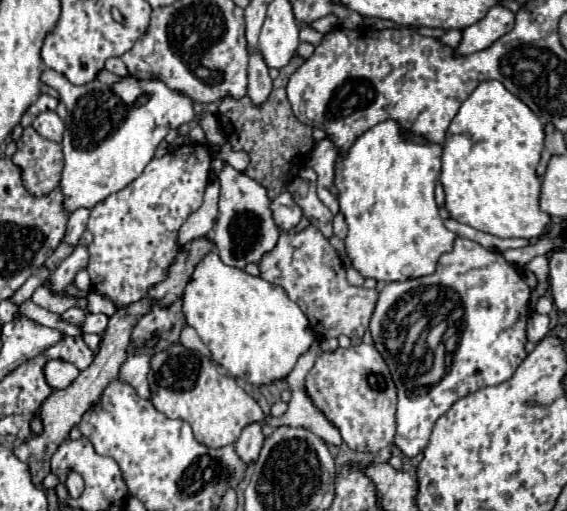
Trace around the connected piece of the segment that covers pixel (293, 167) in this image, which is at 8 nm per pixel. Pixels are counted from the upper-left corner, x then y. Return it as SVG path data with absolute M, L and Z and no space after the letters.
M293 56L291 62L279 70L279 76L273 80L273 92L265 102L265 106L257 108L245 96L241 100L225 98L217 108L217 118L221 122L221 128L225 130L231 148L245 150L251 158L247 166L247 176L265 186L269 190L269 198L275 198L281 192L285 192L289 180L297 176L297 172L303 168L309 156L309 150L315 146L313 128L295 118L285 94L287 80L301 66L301 62L303 62L301 56Z

